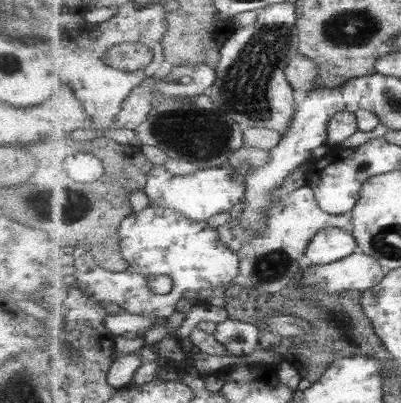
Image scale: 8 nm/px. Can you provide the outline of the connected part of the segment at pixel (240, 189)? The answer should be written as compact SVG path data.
M155 165L149 172L144 192L148 196L148 206L173 208L183 216L197 221L207 221L217 213L227 213L246 197L246 176L233 167L212 167L199 169L191 175L173 175L165 166Z

